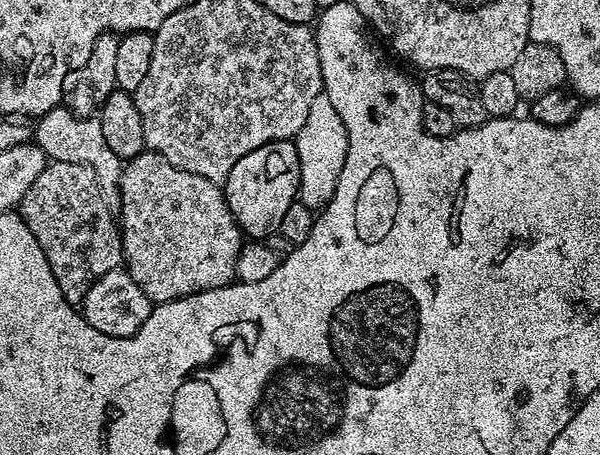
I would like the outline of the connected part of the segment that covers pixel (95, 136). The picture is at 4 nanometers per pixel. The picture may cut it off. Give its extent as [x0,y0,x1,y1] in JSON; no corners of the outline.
[33,107,124,214]

